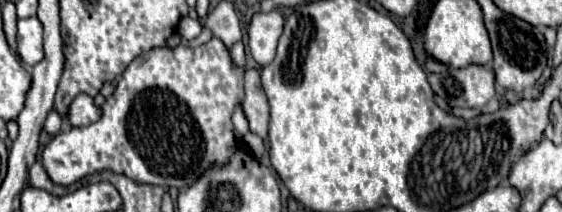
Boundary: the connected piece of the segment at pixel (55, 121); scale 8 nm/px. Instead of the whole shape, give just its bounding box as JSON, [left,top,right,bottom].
[43,111,63,135]

